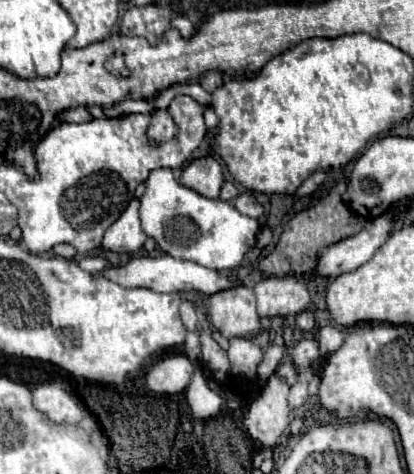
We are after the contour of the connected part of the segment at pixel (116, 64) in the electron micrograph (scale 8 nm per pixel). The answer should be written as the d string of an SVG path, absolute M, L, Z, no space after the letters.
M114 53L106 59L106 69L114 75L114 77L130 77L130 69L126 69L126 61L122 57L122 53Z

